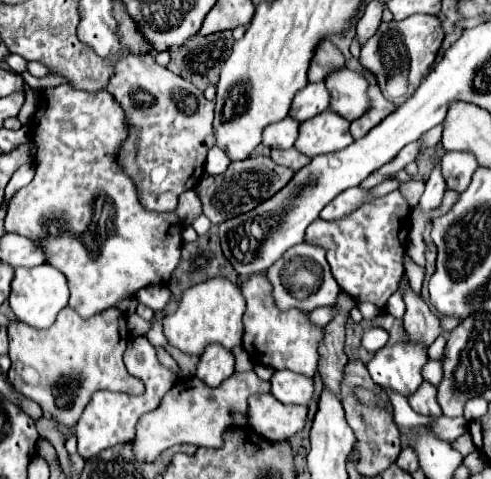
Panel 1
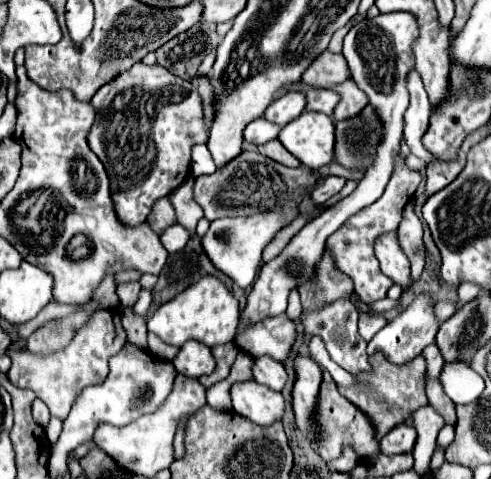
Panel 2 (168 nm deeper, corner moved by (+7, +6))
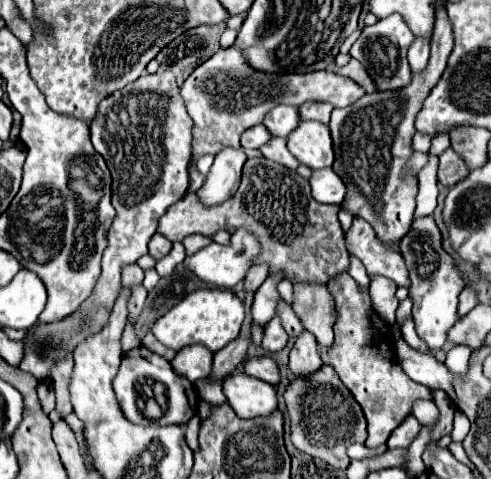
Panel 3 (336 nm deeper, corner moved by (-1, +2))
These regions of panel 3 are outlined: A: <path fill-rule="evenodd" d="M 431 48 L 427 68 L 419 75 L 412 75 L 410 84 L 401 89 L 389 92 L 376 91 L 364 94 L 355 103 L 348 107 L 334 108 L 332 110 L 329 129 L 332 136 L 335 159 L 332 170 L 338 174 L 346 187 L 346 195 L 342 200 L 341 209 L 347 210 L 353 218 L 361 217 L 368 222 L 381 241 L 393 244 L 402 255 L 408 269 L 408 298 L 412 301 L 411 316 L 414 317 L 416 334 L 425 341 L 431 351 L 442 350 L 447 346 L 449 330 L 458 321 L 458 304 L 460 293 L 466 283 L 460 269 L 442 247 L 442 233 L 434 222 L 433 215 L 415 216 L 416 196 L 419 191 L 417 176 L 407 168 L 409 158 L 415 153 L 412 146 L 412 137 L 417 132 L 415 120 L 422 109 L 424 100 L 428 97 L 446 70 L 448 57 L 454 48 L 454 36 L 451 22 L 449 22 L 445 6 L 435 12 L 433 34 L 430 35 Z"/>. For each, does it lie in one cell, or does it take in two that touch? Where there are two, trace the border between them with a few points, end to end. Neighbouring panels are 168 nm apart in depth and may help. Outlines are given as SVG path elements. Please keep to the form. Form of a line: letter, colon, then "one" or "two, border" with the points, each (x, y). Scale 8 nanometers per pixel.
A: two, border (414, 215), (410, 228), (399, 240), (398, 248)

